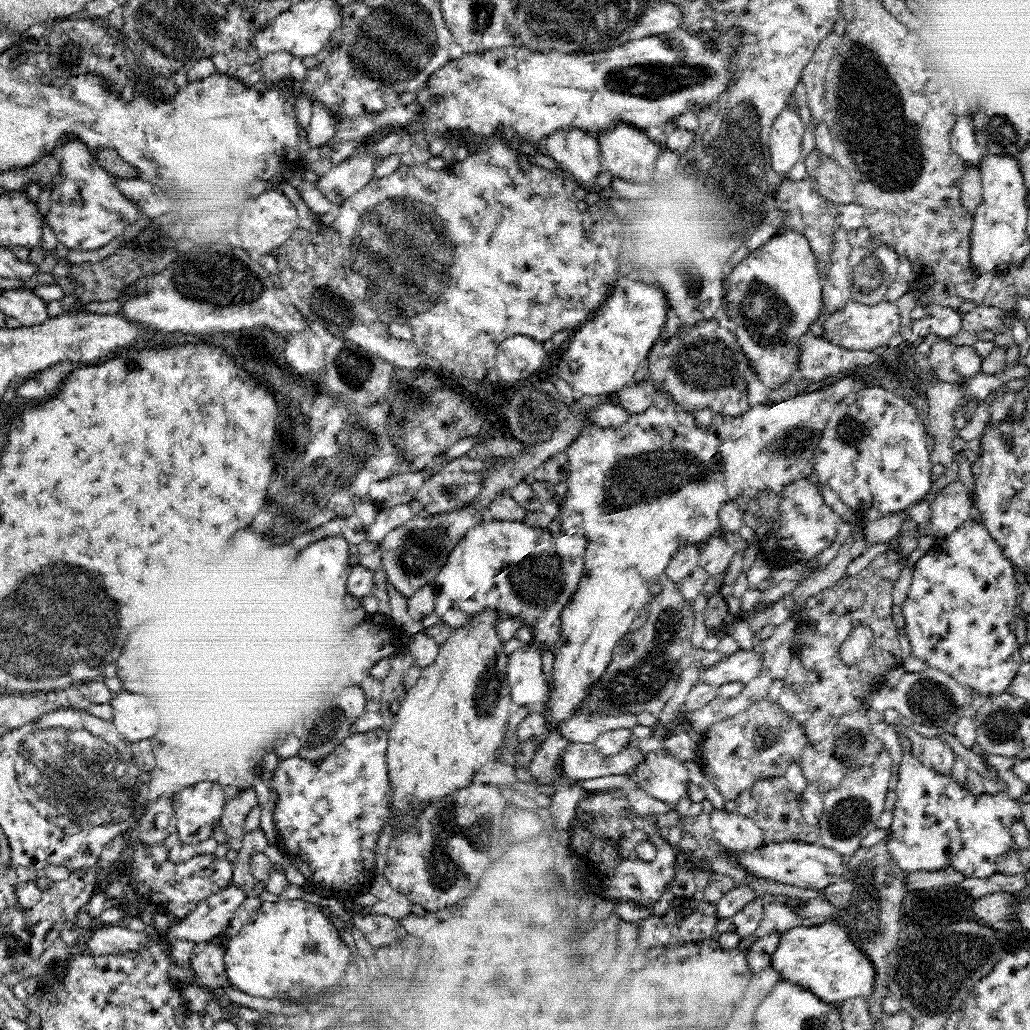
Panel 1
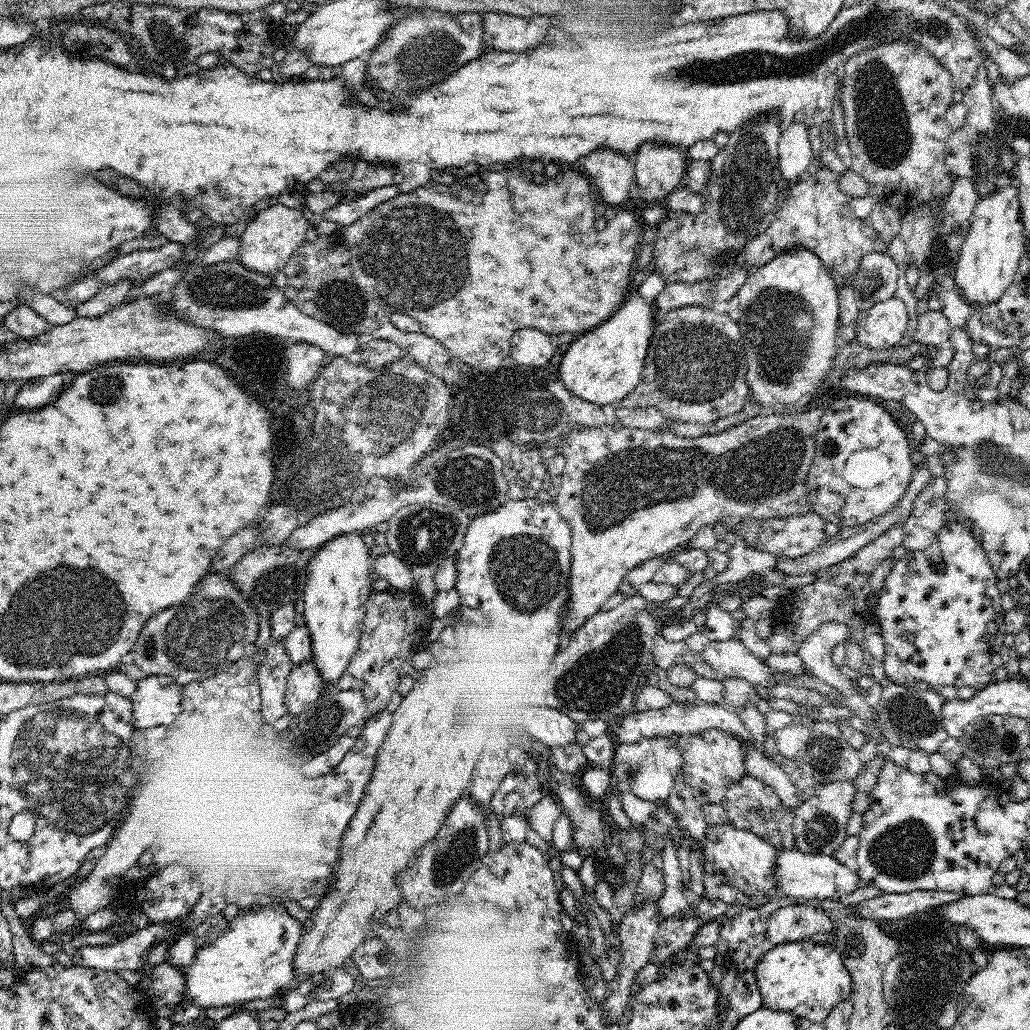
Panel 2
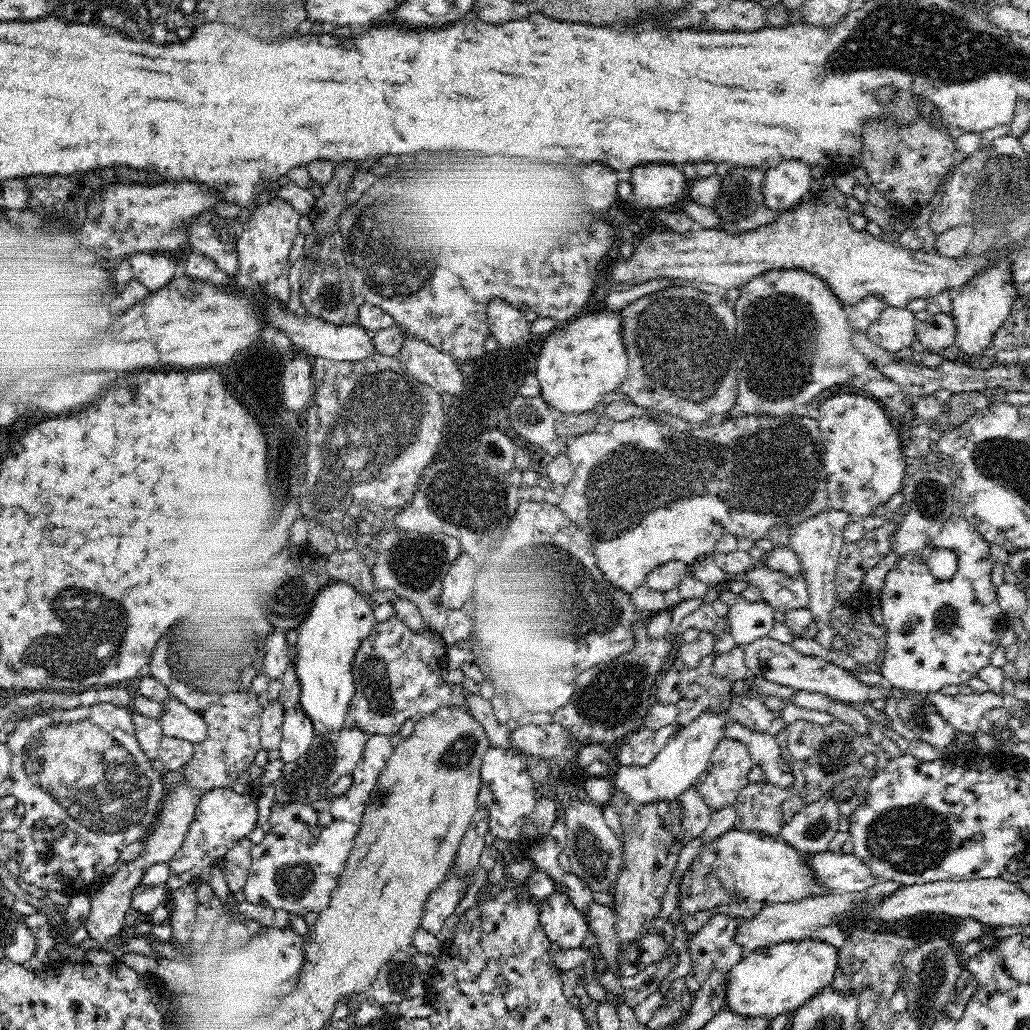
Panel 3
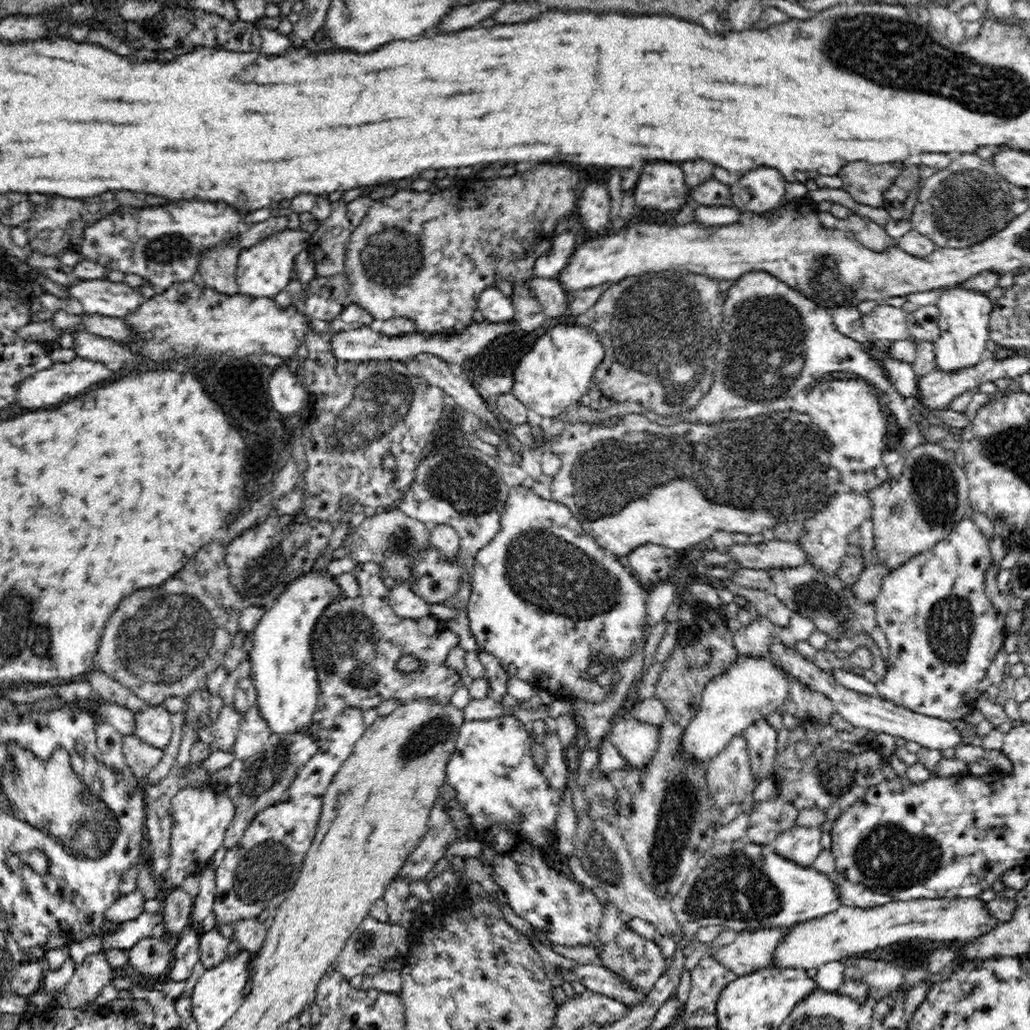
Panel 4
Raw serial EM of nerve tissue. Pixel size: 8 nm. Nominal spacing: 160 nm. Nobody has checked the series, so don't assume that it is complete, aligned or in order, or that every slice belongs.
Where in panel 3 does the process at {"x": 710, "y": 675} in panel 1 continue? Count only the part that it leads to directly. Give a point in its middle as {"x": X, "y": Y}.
{"x": 780, "y": 663}

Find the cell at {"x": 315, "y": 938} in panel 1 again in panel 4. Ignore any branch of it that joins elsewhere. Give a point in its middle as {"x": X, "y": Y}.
{"x": 217, "y": 993}

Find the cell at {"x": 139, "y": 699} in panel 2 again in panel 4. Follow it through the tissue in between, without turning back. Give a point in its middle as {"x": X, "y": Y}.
{"x": 153, "y": 725}

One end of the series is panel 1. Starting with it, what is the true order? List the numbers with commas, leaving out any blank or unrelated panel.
1, 2, 3, 4

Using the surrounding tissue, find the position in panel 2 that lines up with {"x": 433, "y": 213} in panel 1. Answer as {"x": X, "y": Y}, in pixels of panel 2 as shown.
{"x": 454, "y": 217}

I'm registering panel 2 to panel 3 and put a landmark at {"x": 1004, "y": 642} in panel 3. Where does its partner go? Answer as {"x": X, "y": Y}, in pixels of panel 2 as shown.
{"x": 994, "y": 647}

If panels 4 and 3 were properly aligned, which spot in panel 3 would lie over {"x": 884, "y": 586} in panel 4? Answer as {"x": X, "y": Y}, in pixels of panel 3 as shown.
{"x": 878, "y": 582}

